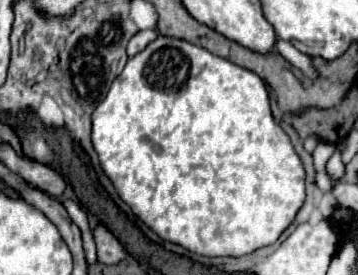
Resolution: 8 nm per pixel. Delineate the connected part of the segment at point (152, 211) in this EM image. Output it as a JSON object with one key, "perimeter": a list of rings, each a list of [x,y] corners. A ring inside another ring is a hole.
{"perimeter":[[[159,36],[145,50],[131,56],[127,60],[123,72],[111,84],[105,100],[93,110],[91,124],[93,124],[91,126],[91,142],[93,142],[93,148],[99,156],[99,164],[105,172],[105,176],[113,182],[121,200],[125,204],[129,204],[133,214],[137,218],[141,218],[163,240],[179,244],[179,246],[183,246],[191,252],[197,252],[201,256],[245,256],[245,254],[251,254],[263,246],[273,244],[281,236],[281,232],[293,222],[297,210],[301,208],[301,204],[305,200],[303,164],[301,164],[297,152],[293,150],[289,136],[273,120],[271,106],[269,106],[269,92],[267,92],[265,82],[257,74],[253,74],[253,72],[249,72],[249,70],[245,70],[225,58],[219,58],[219,56],[211,54],[209,50],[195,46],[187,40]]]}

